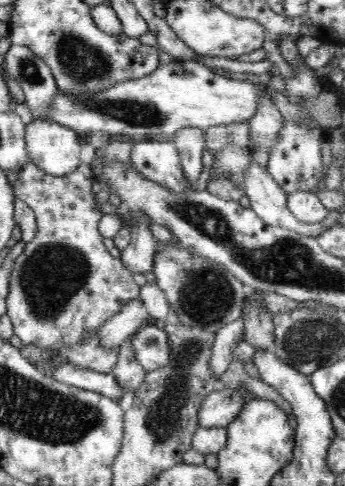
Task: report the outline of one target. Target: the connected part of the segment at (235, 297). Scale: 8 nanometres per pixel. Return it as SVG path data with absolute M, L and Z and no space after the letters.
M159 241L152 270L156 277L155 283L158 284L158 287L162 289L164 294L166 294L166 298L168 298L171 316L175 319L175 322L204 328L209 332L216 333L227 323L232 323L241 316L249 288L238 278L234 277L234 274L224 266L188 251L180 244L180 241L173 242L172 244Z

